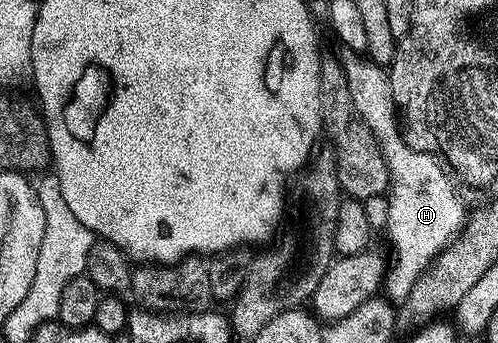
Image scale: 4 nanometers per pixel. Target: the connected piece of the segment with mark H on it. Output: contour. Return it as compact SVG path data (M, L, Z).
M343 50L340 53L337 59L347 75L353 106L365 126L369 126L373 136L379 140L391 175L391 187L386 193L385 233L391 239L392 256L389 256L389 267L385 273L385 296L392 302L403 302L420 273L459 235L469 212L463 209L463 200L455 193L456 185L443 165L427 152L413 150L405 142L388 69L368 62L358 52Z

